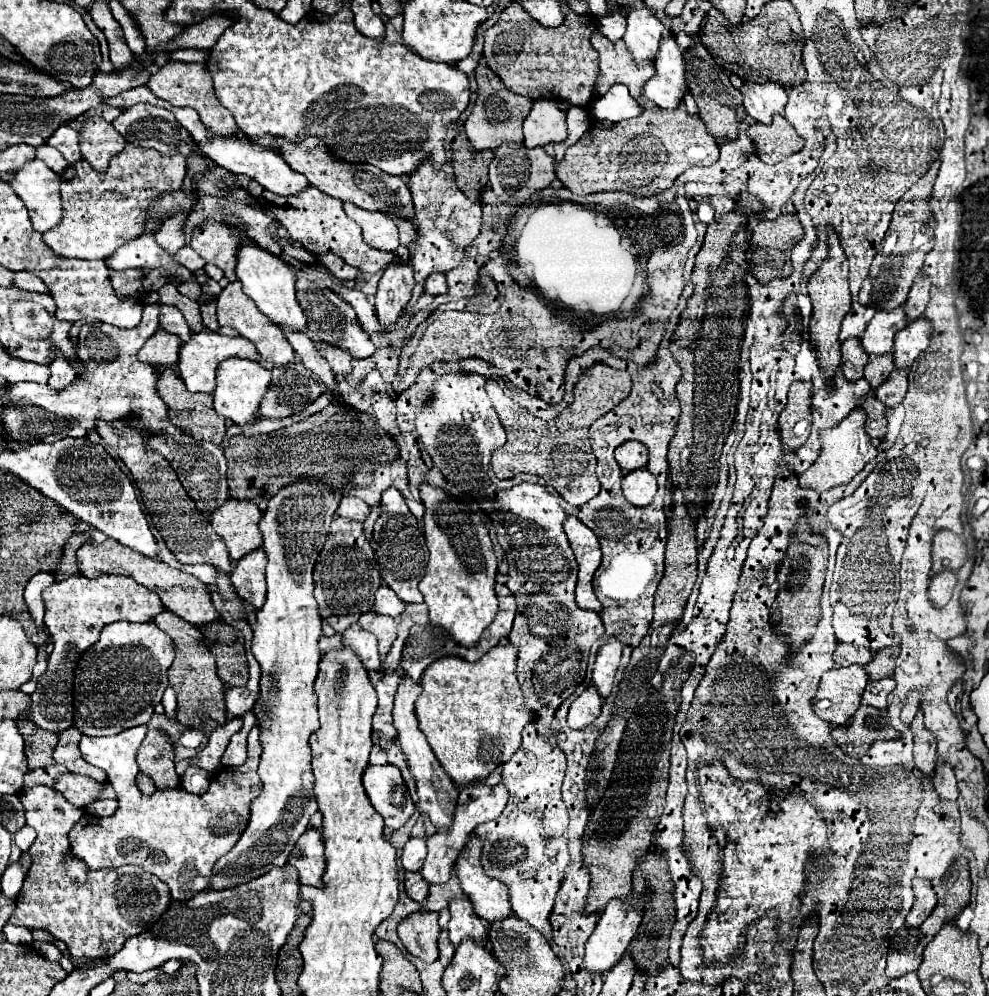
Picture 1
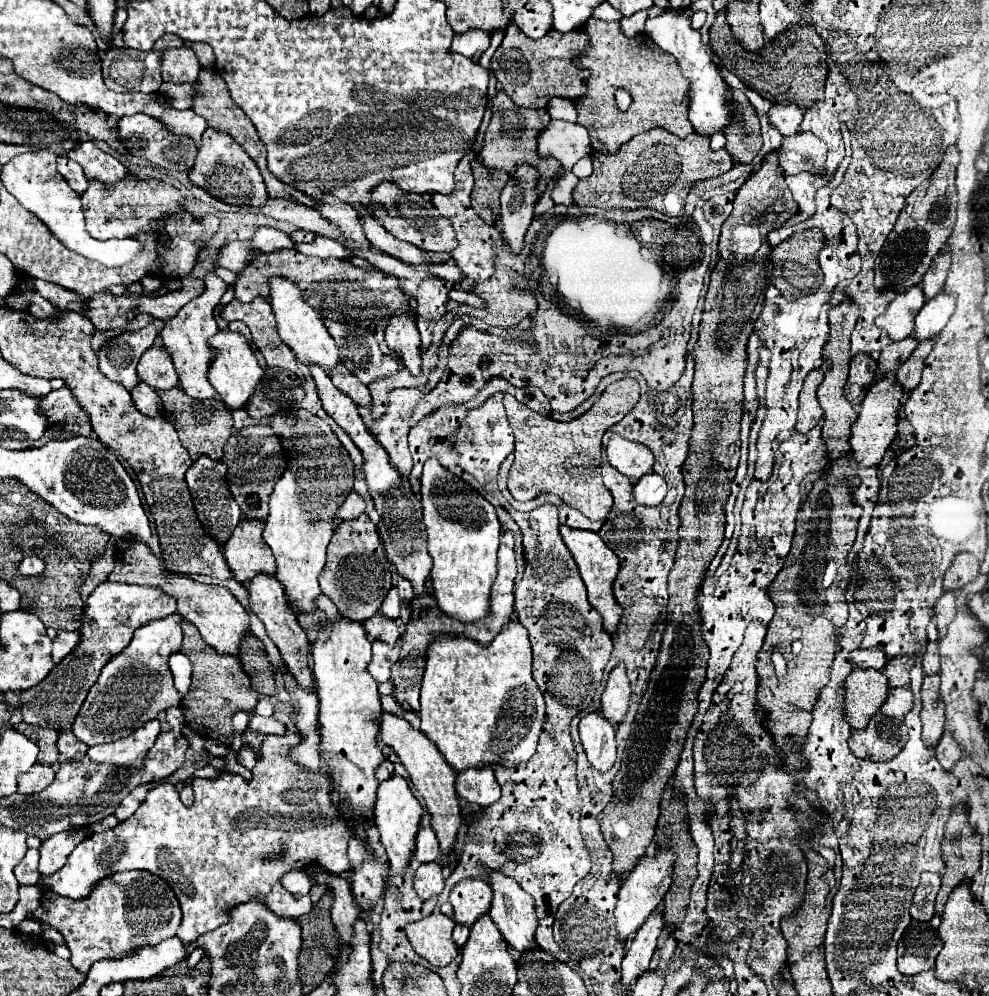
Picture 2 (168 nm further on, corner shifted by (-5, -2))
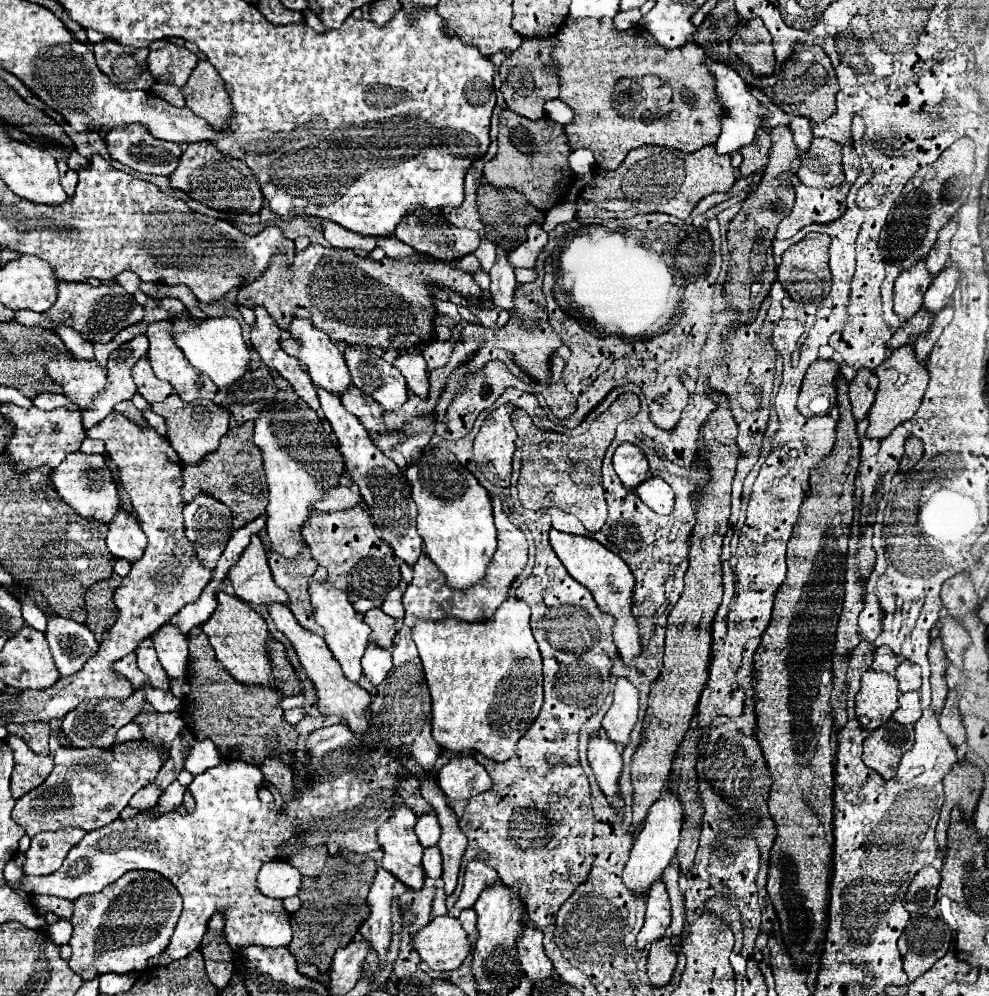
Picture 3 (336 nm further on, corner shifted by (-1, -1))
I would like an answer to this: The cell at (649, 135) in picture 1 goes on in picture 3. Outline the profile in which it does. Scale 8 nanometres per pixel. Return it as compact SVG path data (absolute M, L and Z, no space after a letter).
M640 146L628 152L616 170L596 168L594 186L586 186L576 200L576 216L582 224L594 224L608 218L632 218L636 214L664 212L686 220L692 208L712 192L728 192L736 180L732 158L718 154L714 146L702 146L696 152L680 152L668 146Z

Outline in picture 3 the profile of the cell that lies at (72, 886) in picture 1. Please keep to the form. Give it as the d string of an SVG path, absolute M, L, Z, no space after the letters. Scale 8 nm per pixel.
M148 870L126 872L102 892L74 900L74 912L70 916L74 928L70 938L72 958L68 964L84 980L106 972L128 974L144 970L148 958L168 948L180 912L182 898L164 876Z

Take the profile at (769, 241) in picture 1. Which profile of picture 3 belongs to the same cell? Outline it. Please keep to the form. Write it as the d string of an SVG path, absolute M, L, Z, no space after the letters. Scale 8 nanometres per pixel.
M810 232L810 234L806 234L804 240L800 240L794 246L790 246L782 254L782 262L776 268L776 276L778 276L778 282L782 284L782 288L790 294L790 298L794 302L812 302L812 300L816 300L816 296L824 298L830 292L828 242L830 242L828 234Z

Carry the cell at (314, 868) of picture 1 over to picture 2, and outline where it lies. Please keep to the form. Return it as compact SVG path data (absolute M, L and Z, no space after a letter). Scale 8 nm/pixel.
M316 873L316 881L326 883L328 889L334 891L332 921L340 933L342 943L348 943L348 935L352 935L352 923L356 923L356 915L360 915L360 911L356 911L356 903L352 903L348 881L332 873Z

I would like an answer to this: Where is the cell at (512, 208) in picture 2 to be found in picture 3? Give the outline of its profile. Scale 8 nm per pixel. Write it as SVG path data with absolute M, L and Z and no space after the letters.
M508 252L502 254L492 270L490 270L490 294L496 306L504 308L504 310L512 310L512 294L516 288L516 276L514 276L514 266L510 264Z

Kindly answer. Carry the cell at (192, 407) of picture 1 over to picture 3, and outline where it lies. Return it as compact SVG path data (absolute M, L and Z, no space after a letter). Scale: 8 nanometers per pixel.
M172 392L164 402L152 404L152 410L166 420L168 440L184 464L196 464L204 456L214 452L218 448L220 438L228 432L228 424L230 424L230 414L222 406L216 406L212 402L188 404L188 402L182 402L176 392Z

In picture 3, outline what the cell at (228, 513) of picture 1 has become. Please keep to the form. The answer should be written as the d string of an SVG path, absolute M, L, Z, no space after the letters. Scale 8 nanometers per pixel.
M252 534L250 544L232 564L228 576L236 590L236 596L252 606L264 606L266 602L288 604L288 596L276 586L272 578L268 554L258 534Z

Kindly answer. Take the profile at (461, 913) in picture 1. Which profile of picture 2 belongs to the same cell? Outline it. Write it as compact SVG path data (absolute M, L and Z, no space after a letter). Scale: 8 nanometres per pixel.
M464 879L450 893L450 905L454 907L454 919L462 925L472 925L480 915L490 909L492 887L482 879Z

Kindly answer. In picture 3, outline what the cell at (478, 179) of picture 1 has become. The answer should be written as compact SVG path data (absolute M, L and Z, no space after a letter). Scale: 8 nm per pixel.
M480 184L478 194L476 194L476 204L478 204L480 218L484 222L484 228L486 228L486 238L500 238L492 242L498 242L504 250L512 250L524 242L526 238L524 228L530 222L544 222L544 212L536 210L532 204L526 202L524 196L520 196L516 190L510 190L510 188L496 188L492 184Z

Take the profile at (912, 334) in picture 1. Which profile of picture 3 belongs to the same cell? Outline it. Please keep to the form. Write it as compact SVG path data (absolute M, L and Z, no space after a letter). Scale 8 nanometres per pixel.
M946 264L946 268L932 280L930 288L926 290L924 294L924 310L930 314L930 316L936 316L952 298L952 292L956 288L956 282L958 282L958 270L956 266L952 264Z

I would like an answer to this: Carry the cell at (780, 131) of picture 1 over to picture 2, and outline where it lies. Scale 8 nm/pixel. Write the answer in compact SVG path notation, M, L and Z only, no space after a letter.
M798 133L794 137L784 137L780 147L780 167L786 175L798 175L802 171L826 175L826 153L828 145L812 133Z

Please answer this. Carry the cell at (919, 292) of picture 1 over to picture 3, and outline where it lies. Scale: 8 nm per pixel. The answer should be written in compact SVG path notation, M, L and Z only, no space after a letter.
M952 218L952 220L940 230L936 244L934 244L932 250L928 252L928 256L926 256L924 262L926 262L928 272L930 272L932 276L936 276L936 274L946 266L946 262L948 262L948 250L950 250L950 240L952 240L954 232L956 232L956 218Z

